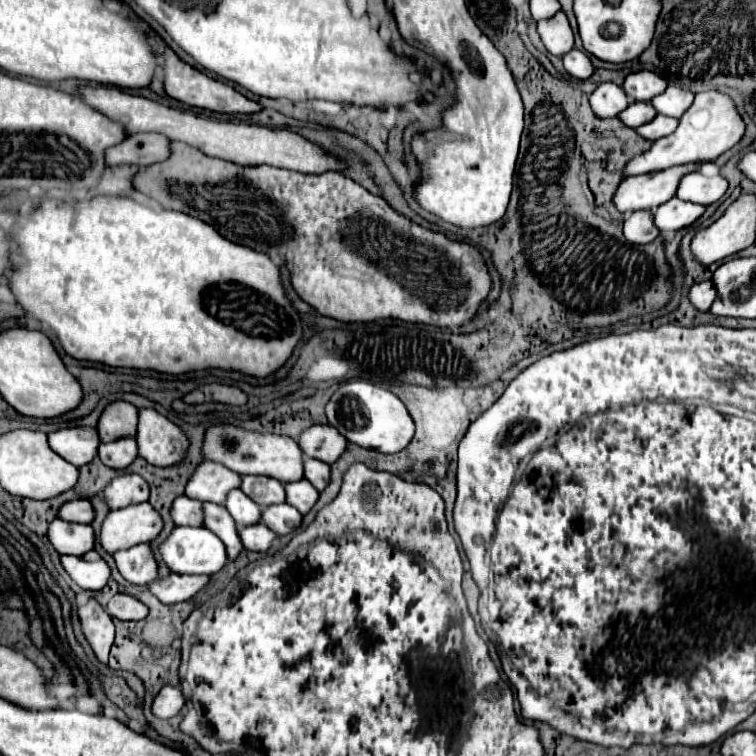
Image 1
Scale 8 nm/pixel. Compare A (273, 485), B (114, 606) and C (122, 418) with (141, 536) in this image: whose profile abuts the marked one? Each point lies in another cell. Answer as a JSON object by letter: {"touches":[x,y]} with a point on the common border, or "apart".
{"A":"apart","B":"apart","C":"apart"}

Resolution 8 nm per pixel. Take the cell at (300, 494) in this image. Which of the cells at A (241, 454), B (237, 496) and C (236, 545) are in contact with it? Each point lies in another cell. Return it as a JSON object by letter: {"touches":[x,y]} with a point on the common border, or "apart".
{"A":{"touches":[293,481]},"B":"apart","C":"apart"}

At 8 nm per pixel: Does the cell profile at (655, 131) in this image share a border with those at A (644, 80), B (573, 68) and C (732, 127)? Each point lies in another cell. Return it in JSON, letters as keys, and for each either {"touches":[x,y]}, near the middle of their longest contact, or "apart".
{"A":"apart","B":"apart","C":{"touches":[670,133]}}

